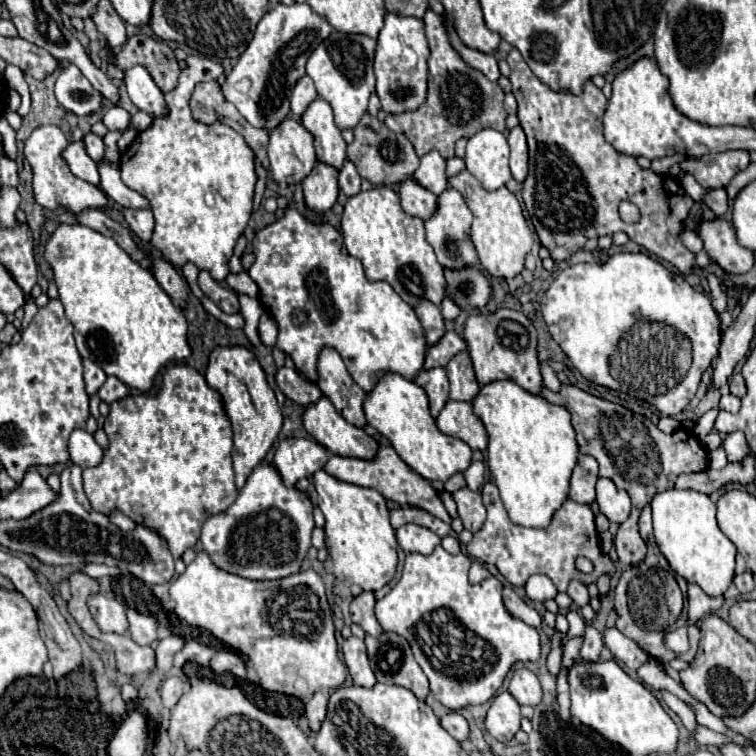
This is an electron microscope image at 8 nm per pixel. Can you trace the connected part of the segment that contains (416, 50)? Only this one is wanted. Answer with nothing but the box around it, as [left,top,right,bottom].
[375,14,429,114]

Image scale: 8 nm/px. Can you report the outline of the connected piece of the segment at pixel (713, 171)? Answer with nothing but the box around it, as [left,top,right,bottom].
[681,150,749,188]

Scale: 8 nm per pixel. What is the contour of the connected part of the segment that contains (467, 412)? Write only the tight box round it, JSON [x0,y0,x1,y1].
[437,400,487,450]

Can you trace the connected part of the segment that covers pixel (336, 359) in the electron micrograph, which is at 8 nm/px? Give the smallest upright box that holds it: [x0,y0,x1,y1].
[317,348,365,428]

